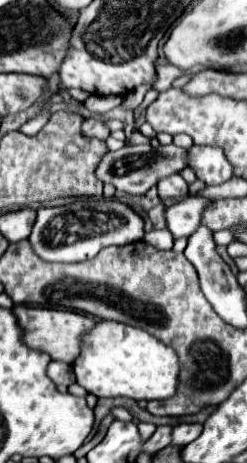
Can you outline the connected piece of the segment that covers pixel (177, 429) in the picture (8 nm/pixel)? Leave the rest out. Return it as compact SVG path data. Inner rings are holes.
M179 424L179 426L173 426L173 432L171 432L171 446L187 446L189 442L193 442L199 434L201 434L203 426L201 424Z

